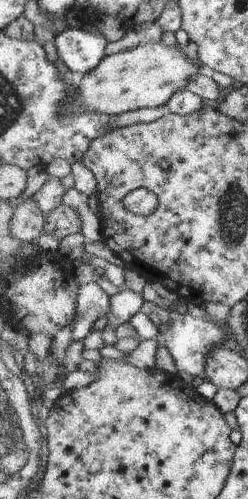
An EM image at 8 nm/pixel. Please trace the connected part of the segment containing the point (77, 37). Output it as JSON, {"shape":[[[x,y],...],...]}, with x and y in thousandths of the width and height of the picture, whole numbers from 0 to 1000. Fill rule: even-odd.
{"shape":[[[286,54],[222,80],[238,116],[319,156],[383,140],[435,112],[435,84],[415,68]]]}

